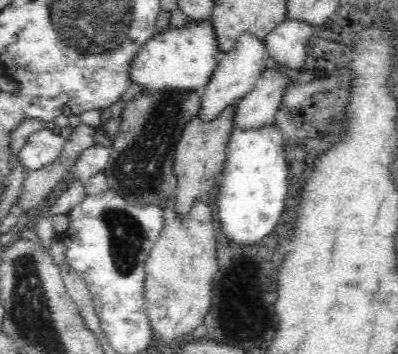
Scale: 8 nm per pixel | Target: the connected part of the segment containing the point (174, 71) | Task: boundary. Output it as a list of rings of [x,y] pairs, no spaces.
[[[199,23],[189,29],[171,29],[163,35],[155,34],[153,39],[149,38],[149,41],[146,41],[145,45],[136,53],[128,73],[132,77],[131,84],[139,86],[141,92],[196,91],[197,94],[201,94],[208,85],[220,56],[215,30],[211,27],[203,27]]]

